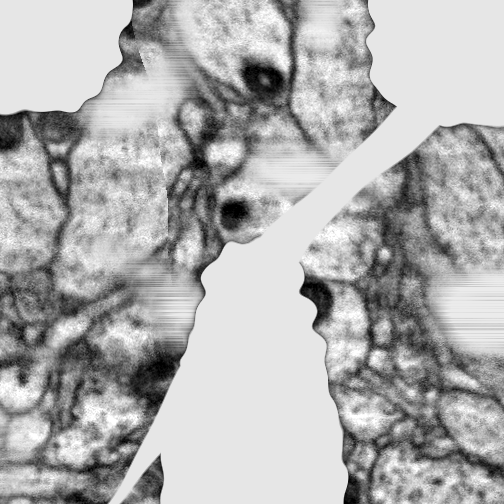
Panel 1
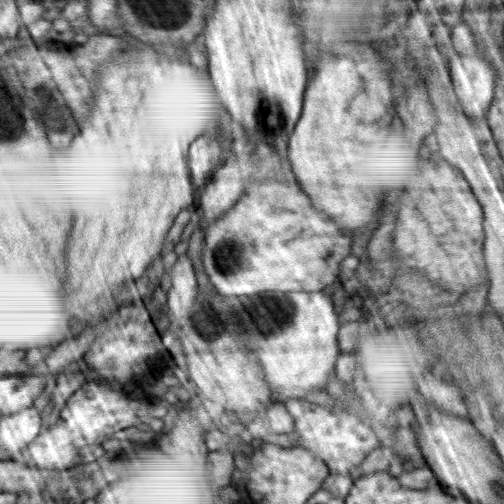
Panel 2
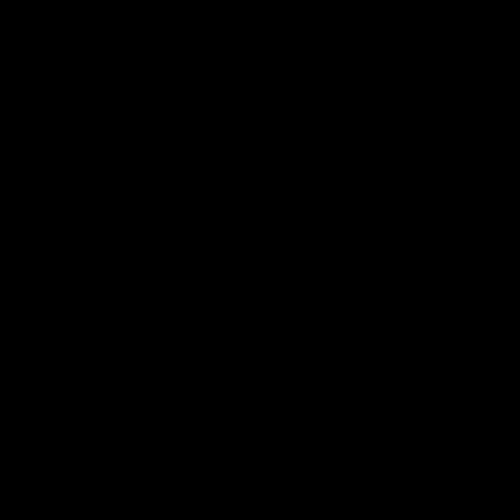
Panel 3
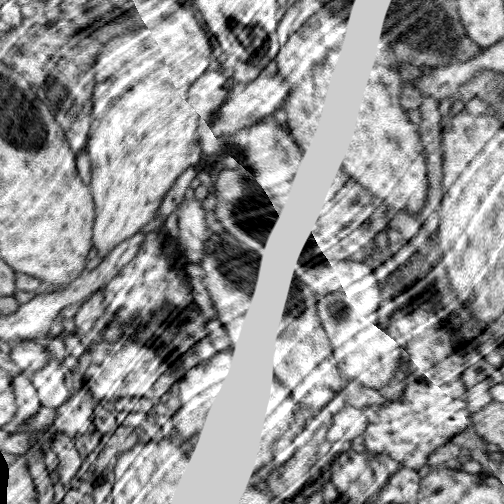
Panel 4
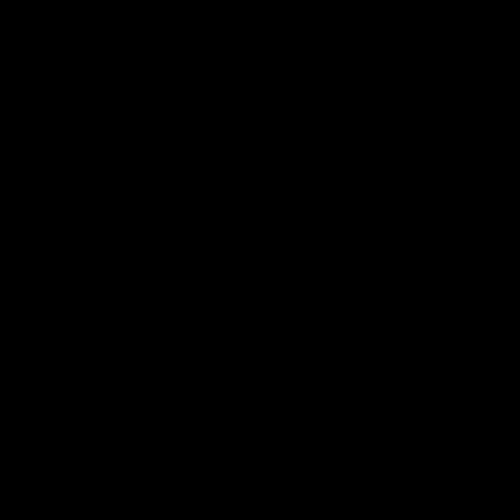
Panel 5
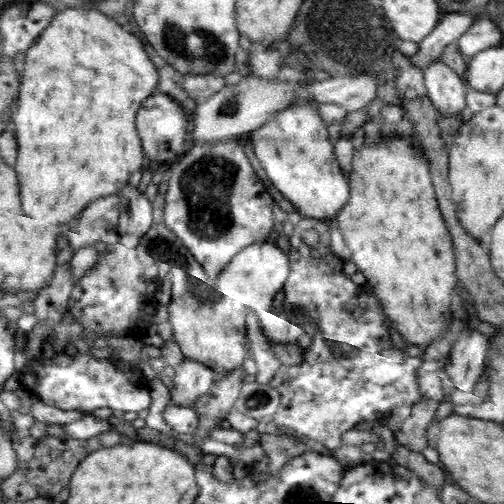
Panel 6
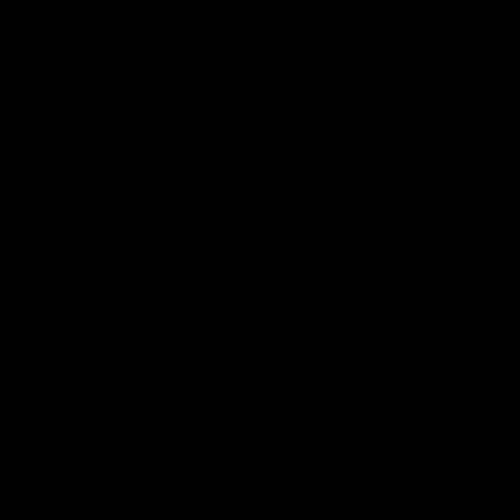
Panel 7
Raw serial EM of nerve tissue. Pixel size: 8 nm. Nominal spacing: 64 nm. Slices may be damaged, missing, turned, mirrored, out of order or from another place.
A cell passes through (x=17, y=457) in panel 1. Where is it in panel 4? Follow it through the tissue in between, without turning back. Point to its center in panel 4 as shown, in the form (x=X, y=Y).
(x=51, y=384)

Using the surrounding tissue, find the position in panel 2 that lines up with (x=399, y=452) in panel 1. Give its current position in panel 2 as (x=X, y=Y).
(x=375, y=482)

